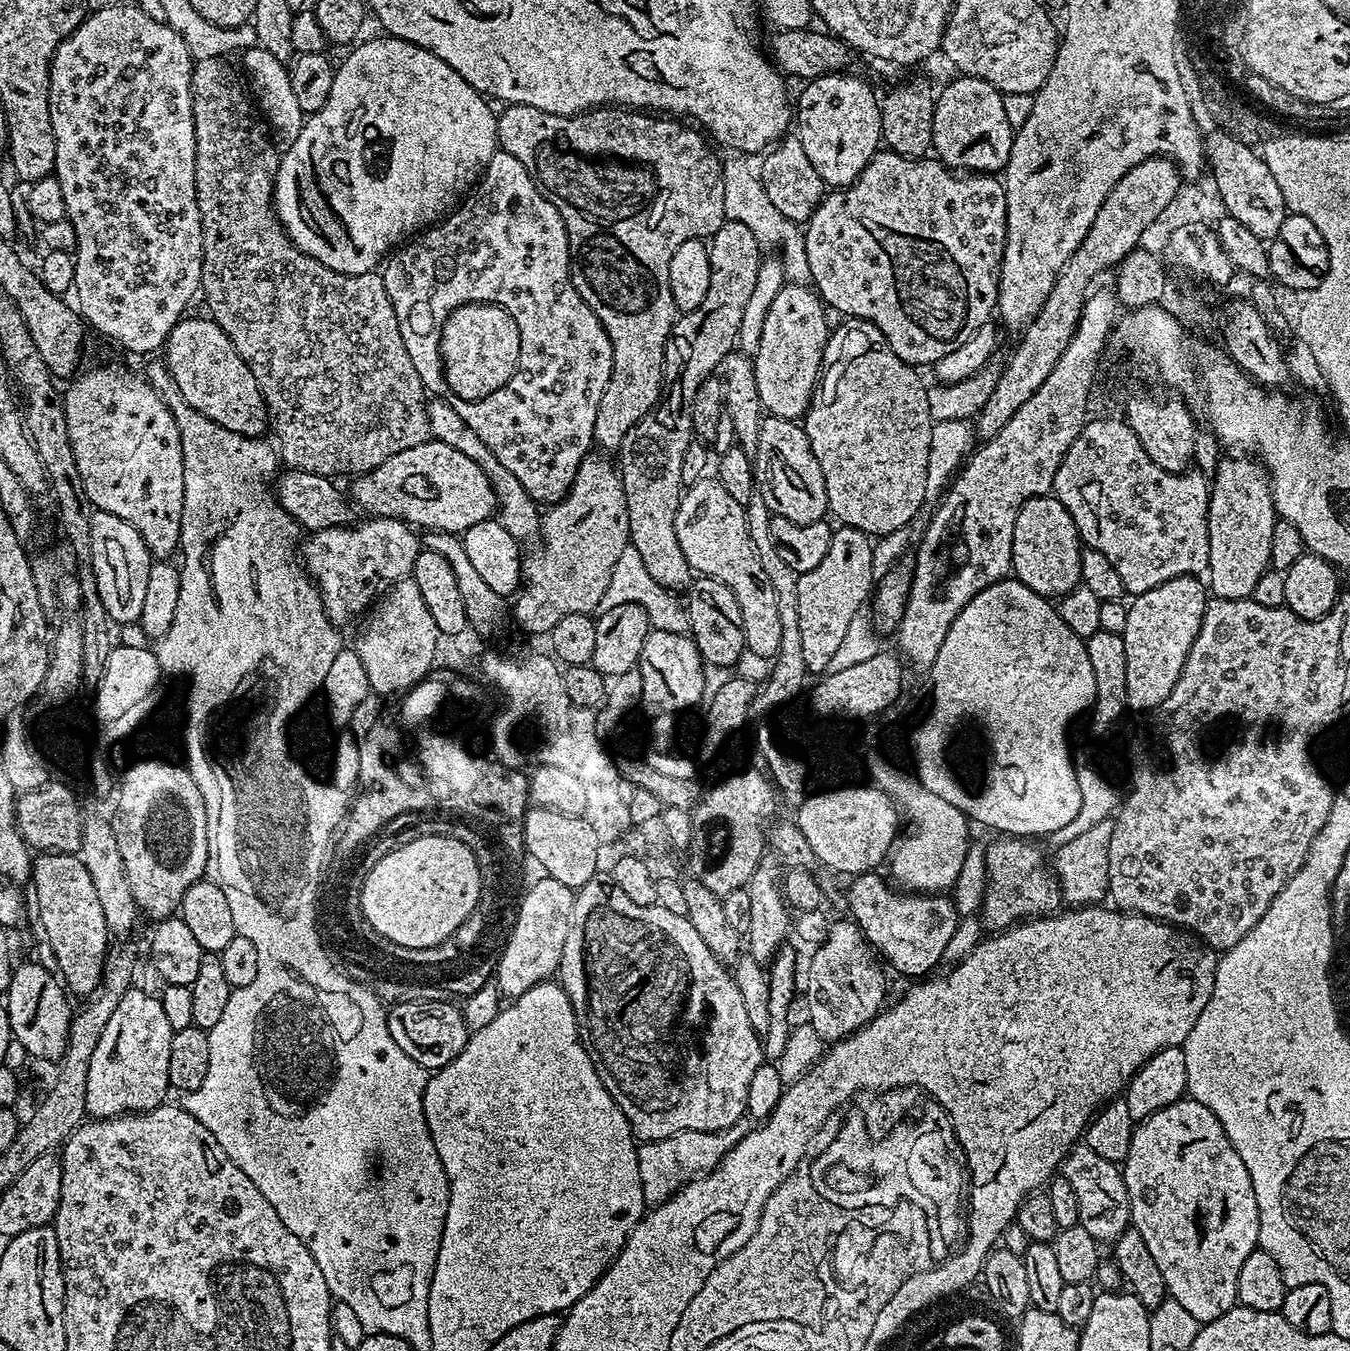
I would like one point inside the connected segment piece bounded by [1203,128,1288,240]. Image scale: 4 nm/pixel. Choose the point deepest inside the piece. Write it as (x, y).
(1249, 192)

